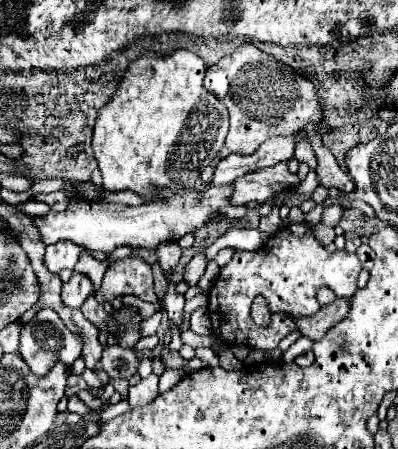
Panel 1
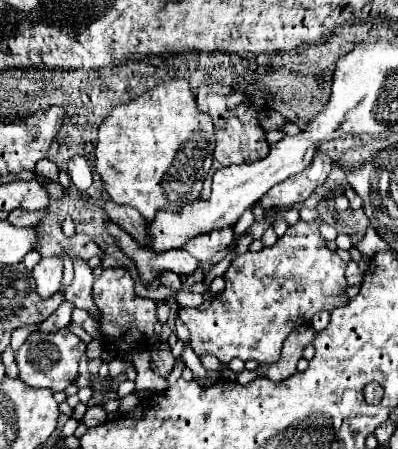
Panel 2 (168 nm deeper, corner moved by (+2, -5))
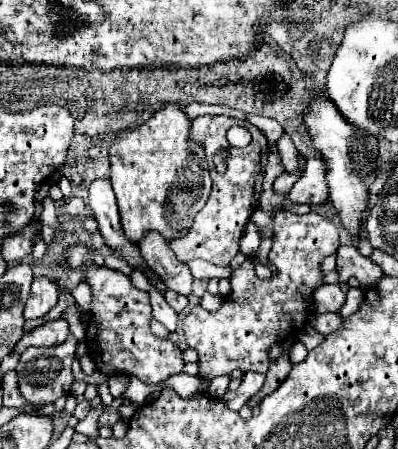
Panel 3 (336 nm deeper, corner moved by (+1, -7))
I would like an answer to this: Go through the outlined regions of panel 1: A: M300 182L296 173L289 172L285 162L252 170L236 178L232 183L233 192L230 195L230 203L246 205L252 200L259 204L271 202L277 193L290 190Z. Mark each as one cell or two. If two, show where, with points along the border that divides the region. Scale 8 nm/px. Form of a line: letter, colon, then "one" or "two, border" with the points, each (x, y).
A: one

